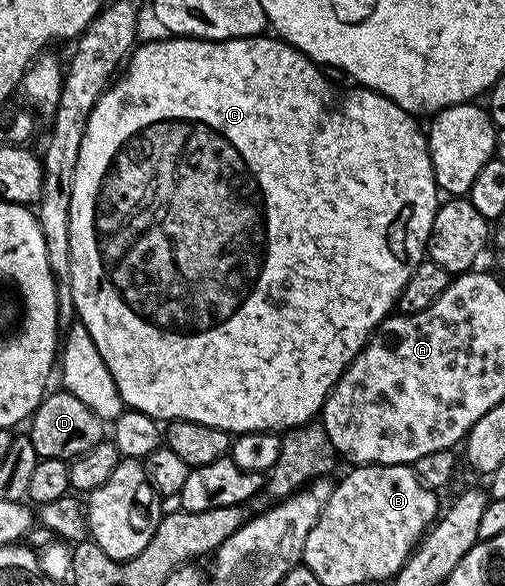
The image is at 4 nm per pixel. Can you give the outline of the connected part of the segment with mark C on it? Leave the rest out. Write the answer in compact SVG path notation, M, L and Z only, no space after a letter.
M262 34L249 39L163 38L156 39L153 43L141 42L133 50L122 74L94 105L88 118L86 133L82 137L82 149L78 149L78 165L74 169L74 193L70 193L70 281L76 319L86 325L102 361L106 361L106 369L110 369L110 377L114 377L114 385L118 385L118 393L125 408L146 413L157 421L198 421L202 425L214 425L236 435L244 435L247 431L283 433L292 427L313 422L323 412L324 402L332 392L332 387L339 381L340 374L348 368L348 364L360 352L361 347L372 338L372 332L393 314L396 298L402 293L406 281L410 281L416 266L425 262L430 225L434 221L438 206L438 188L436 174L432 168L432 155L428 152L428 136L422 127L420 131L419 125L416 124L419 123L417 116L409 115L394 101L376 91L369 91L367 87L343 87L333 83L317 64L279 37L268 39L267 34Z

